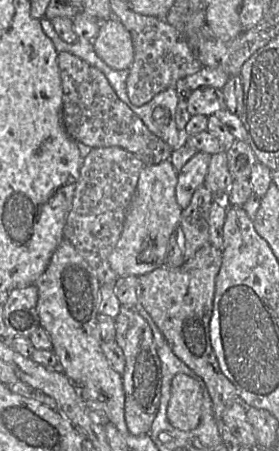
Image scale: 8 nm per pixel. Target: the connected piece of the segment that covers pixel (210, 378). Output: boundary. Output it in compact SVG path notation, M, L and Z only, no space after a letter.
M207 244L180 267L174 268L165 264L138 276L140 306L150 316L173 353L205 383L217 422L222 422L224 412L233 403L240 402L235 386L219 367L209 334L215 281L221 264L222 252Z

